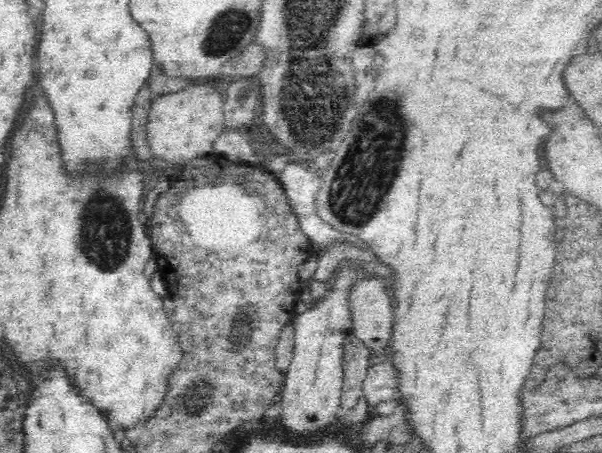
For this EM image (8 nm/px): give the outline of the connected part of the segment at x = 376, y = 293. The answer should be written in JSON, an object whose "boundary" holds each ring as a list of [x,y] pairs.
{"boundary":[[[363,279],[350,286],[346,296],[346,309],[350,319],[349,335],[362,341],[364,347],[368,349],[368,360],[371,363],[384,361],[386,344],[388,344],[392,299],[388,296],[388,290],[385,290],[385,284],[383,279]]]}

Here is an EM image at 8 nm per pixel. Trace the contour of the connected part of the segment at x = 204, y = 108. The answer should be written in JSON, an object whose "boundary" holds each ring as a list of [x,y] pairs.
{"boundary":[[[192,83],[181,91],[152,99],[147,115],[147,142],[152,152],[174,170],[196,158],[214,154],[216,140],[225,130],[224,98],[210,85]]]}

